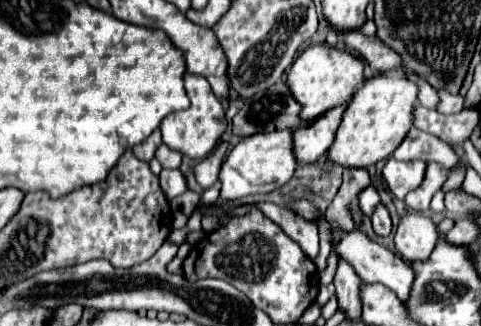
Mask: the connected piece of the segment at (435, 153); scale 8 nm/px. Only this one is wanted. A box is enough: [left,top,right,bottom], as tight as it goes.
[392,127,460,169]

